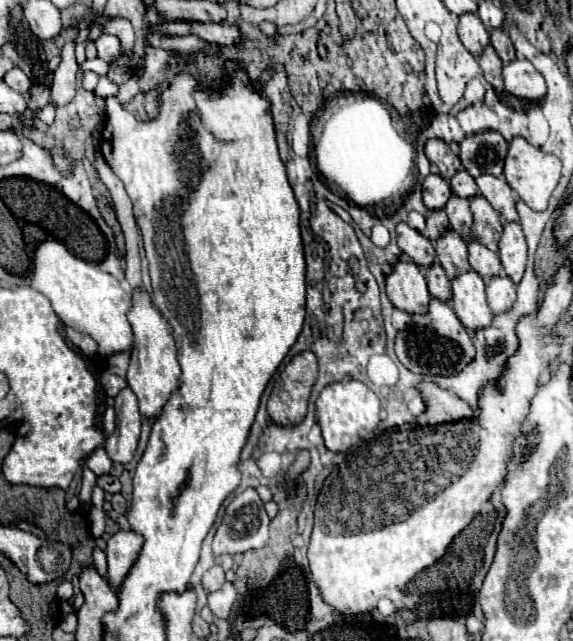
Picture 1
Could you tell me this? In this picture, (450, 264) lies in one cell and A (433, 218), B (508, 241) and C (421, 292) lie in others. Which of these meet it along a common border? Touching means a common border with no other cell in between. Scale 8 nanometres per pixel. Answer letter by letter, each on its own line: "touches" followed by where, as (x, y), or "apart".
A: touches (440, 235)
B: apart
C: apart

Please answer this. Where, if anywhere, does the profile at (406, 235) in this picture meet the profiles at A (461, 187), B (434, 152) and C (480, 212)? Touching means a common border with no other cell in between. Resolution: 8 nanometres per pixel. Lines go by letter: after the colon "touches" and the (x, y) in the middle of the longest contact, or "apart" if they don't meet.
A: apart
B: apart
C: apart

